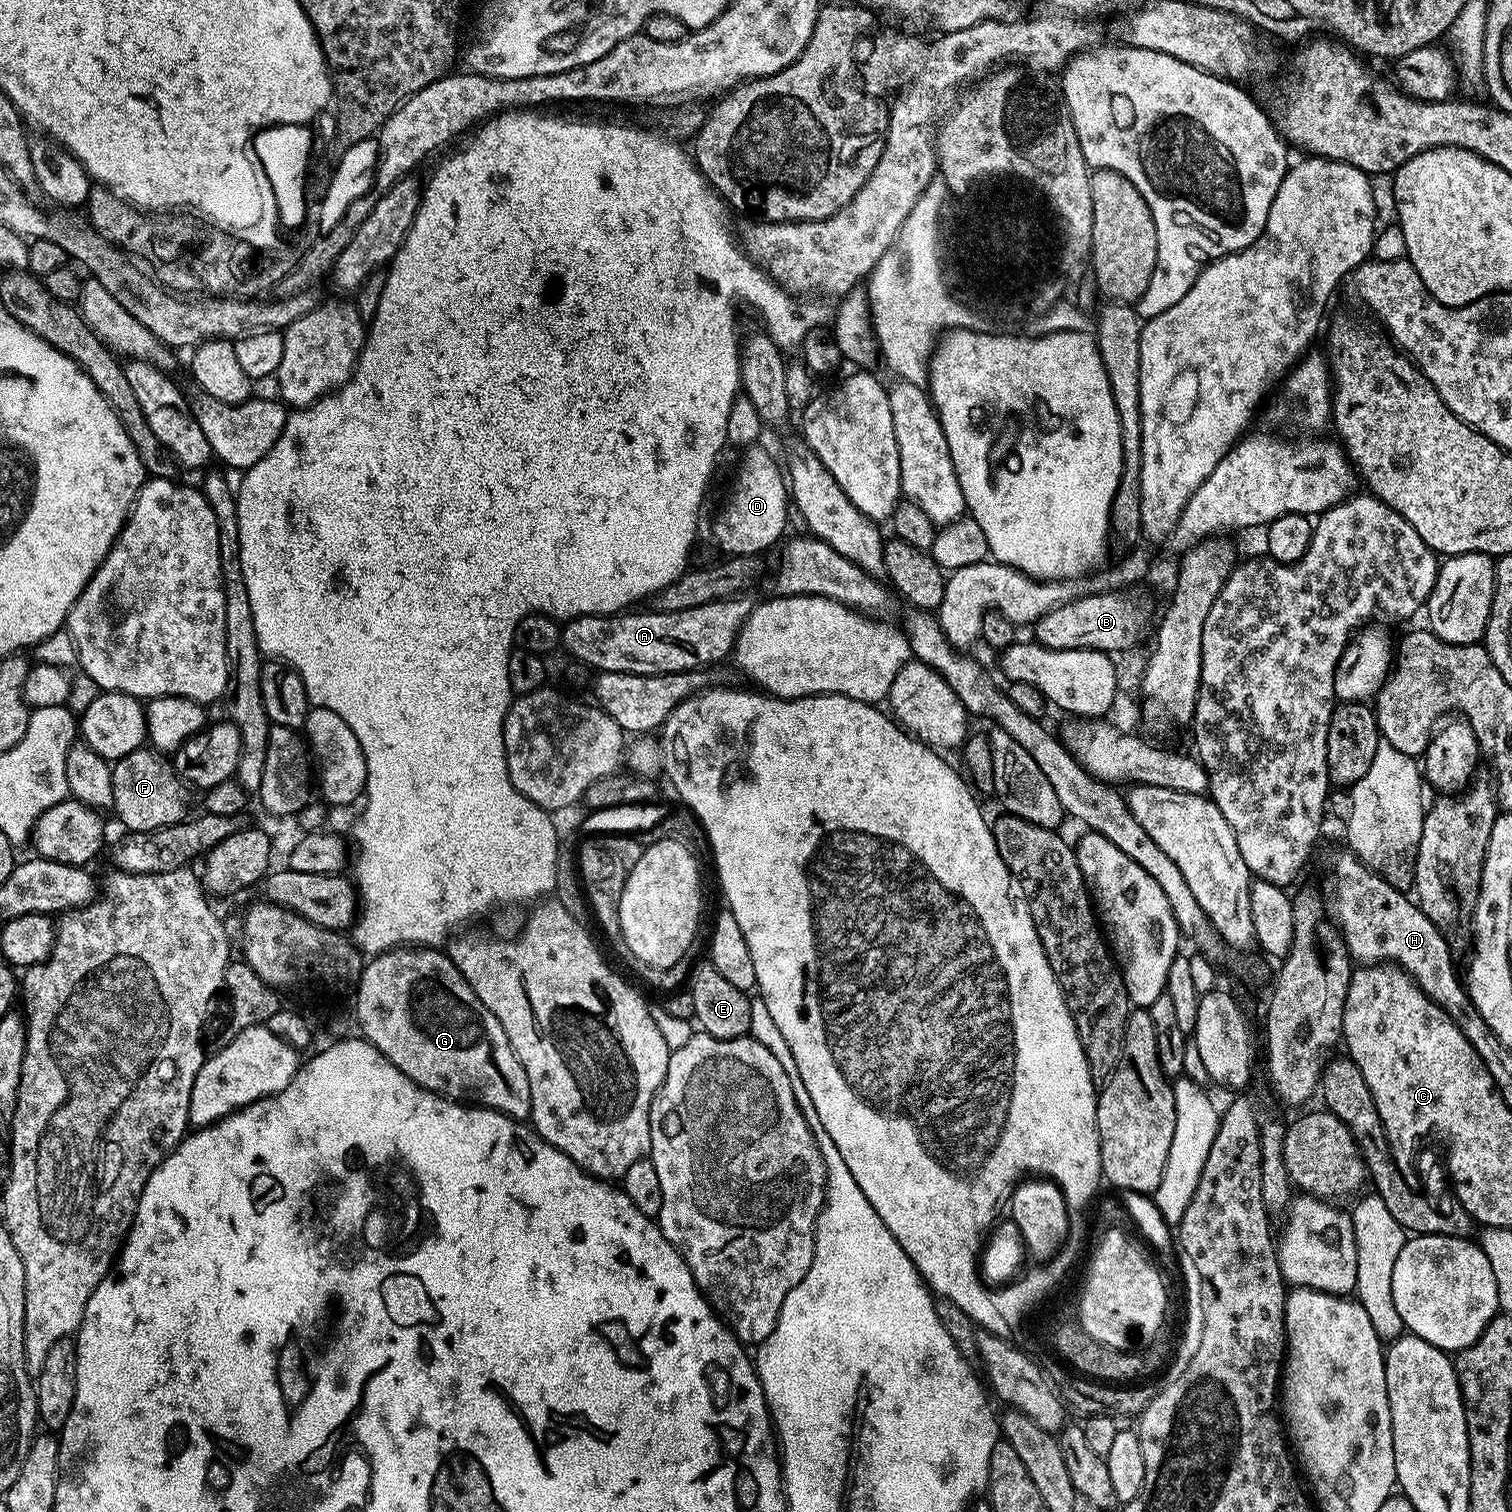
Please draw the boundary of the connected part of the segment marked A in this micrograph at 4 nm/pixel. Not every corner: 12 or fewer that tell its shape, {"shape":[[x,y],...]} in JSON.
{"shape":[[748,598],[575,616],[563,651],[661,676],[733,655]]}

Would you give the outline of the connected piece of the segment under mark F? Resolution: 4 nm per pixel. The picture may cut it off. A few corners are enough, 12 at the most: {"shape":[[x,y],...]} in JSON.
{"shape":[[141,746],[112,764],[116,816],[129,832],[179,824],[189,785]]}

